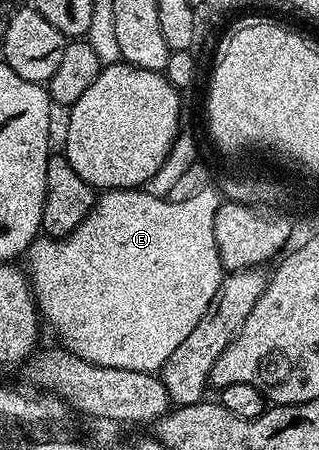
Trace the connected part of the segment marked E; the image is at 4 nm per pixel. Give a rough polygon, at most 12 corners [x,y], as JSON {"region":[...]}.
{"region":[[107,189],[25,252],[40,316],[152,373],[225,274],[220,192]]}

